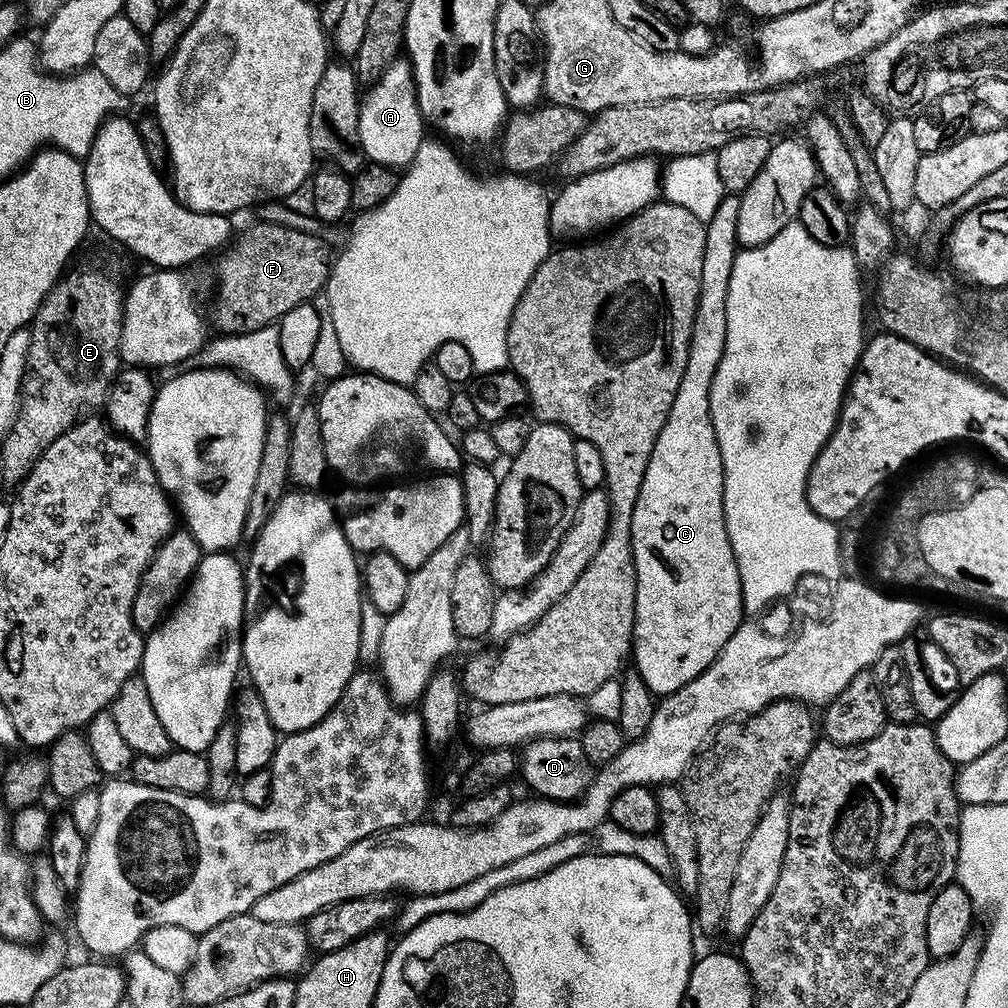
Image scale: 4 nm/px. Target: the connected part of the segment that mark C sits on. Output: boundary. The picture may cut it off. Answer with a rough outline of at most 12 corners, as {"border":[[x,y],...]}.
{"border":[[739,195],[705,223],[686,370],[632,515],[660,698],[746,620],[710,414]]}

